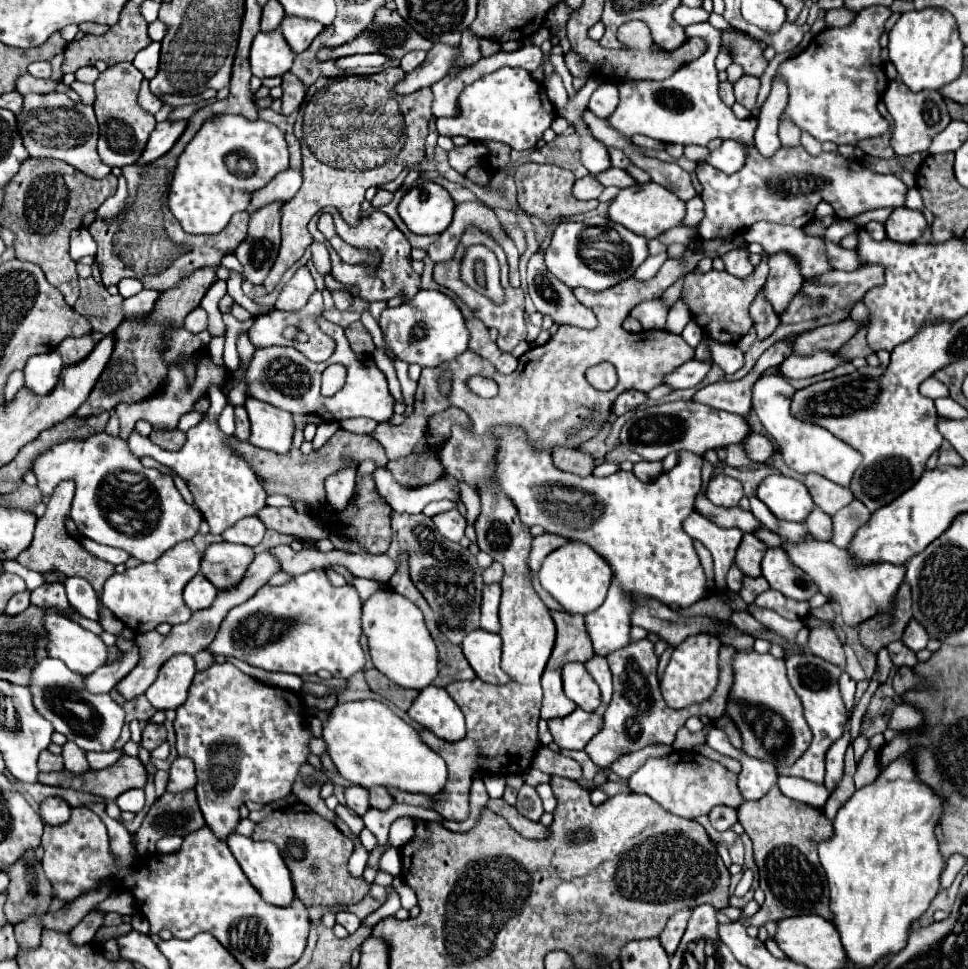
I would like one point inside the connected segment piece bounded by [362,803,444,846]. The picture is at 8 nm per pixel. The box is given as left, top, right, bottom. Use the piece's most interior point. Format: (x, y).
(378, 822)

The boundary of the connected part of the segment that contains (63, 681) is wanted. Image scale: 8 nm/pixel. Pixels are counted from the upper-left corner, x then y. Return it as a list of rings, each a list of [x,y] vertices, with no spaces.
[[[43,658],[31,670],[31,680],[27,688],[31,690],[35,710],[53,724],[55,732],[65,734],[83,750],[105,752],[113,750],[121,728],[125,712],[109,694],[91,694],[85,688],[85,674],[69,670],[57,658]]]

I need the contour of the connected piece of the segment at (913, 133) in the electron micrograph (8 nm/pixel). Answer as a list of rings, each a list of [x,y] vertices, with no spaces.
[[[889,82],[883,102],[893,116],[893,132],[891,132],[891,148],[895,150],[897,156],[909,156],[915,152],[925,152],[941,130],[947,128],[951,122],[947,106],[943,96],[937,90],[923,90],[923,92],[911,92],[905,84],[901,82]]]

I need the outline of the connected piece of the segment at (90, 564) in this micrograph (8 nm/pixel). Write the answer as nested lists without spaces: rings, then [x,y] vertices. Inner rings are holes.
[[[61,482],[55,492],[51,494],[51,500],[47,504],[47,510],[43,514],[43,518],[37,520],[37,528],[35,528],[35,536],[33,536],[33,542],[27,550],[23,550],[15,562],[19,562],[21,566],[29,568],[29,570],[35,570],[39,574],[45,574],[45,572],[61,572],[65,576],[79,576],[79,578],[85,578],[99,594],[103,590],[103,584],[105,580],[115,572],[113,564],[93,556],[91,552],[87,552],[79,540],[75,540],[67,528],[65,528],[65,522],[69,520],[69,512],[71,512],[71,502],[73,502],[73,494],[75,494],[75,484],[73,482]]]

